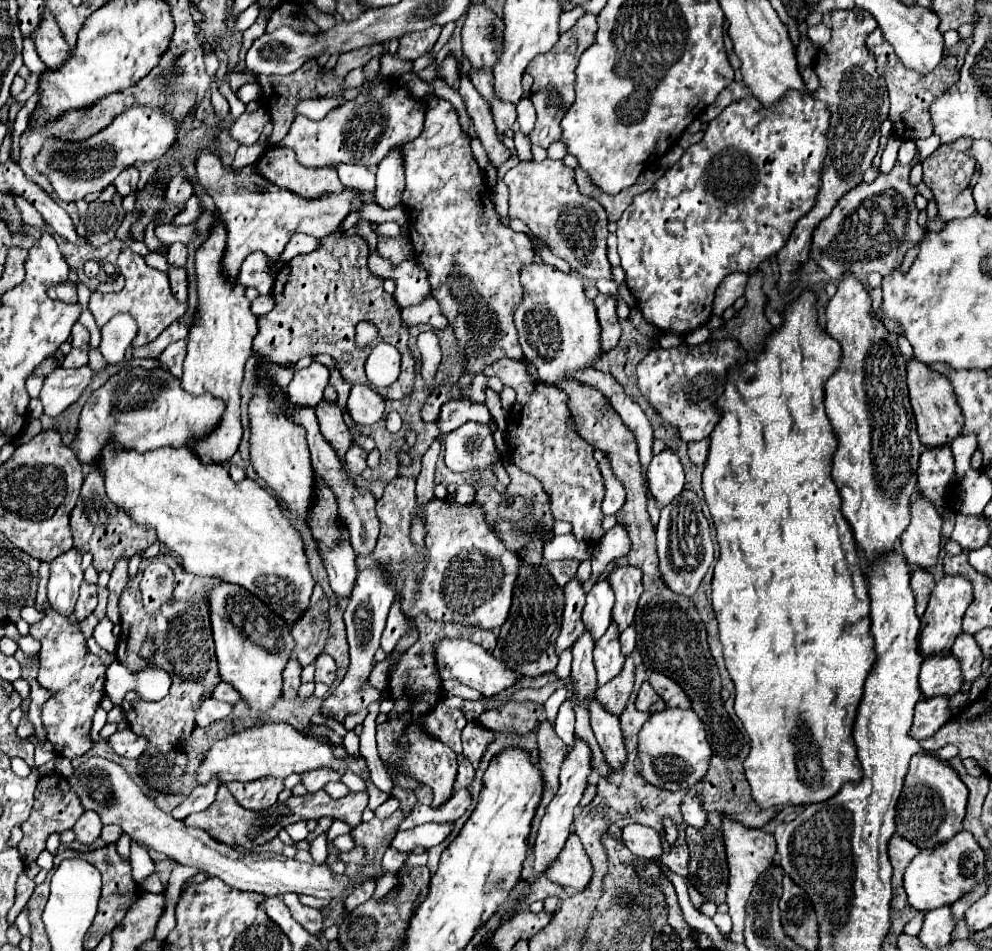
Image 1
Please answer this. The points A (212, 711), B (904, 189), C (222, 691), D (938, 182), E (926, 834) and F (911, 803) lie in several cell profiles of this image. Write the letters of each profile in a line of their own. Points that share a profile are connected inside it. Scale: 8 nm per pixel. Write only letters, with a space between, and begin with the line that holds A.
A
B
C
D
E F

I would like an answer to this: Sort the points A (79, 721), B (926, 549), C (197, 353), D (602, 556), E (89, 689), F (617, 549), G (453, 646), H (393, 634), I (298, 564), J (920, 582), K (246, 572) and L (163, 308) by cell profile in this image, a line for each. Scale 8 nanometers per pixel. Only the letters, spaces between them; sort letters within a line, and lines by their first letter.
A E
B
C
D F
G
H
I K
J
L

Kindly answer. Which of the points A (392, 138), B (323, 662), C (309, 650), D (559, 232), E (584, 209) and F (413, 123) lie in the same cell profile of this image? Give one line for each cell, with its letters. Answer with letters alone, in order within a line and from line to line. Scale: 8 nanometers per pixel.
A F
B
C
D E

